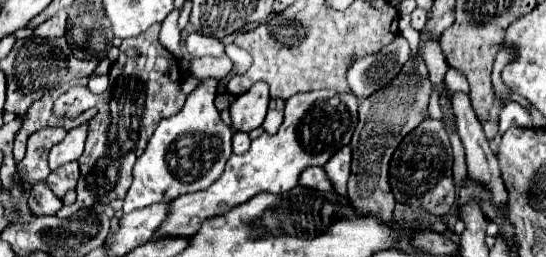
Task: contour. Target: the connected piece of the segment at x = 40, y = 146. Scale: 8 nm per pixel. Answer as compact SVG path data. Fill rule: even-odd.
M42 128L34 132L28 138L28 152L24 160L18 164L18 172L22 182L34 184L38 180L44 180L50 170L48 170L48 150L62 142L62 138L68 134L66 128Z

